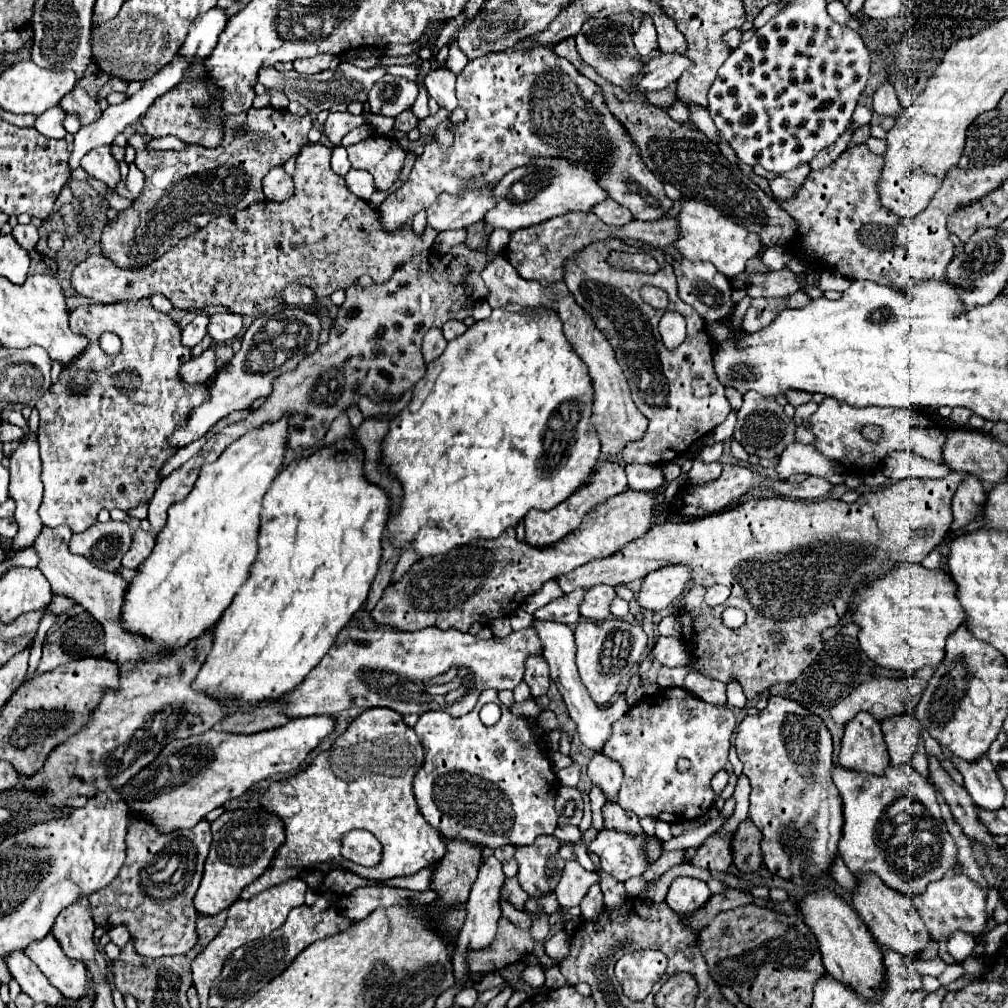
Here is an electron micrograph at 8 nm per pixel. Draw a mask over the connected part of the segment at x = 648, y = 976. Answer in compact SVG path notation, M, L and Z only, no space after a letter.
M636 950L616 962L616 978L630 1000L644 1000L664 976L666 966L666 954L658 950Z

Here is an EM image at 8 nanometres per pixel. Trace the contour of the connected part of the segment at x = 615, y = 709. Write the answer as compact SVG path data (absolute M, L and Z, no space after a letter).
M534 620L532 622L532 628L536 630L540 642L542 642L542 654L544 658L548 660L550 664L550 678L556 682L564 702L566 702L566 708L570 712L570 718L576 722L578 726L578 734L580 734L580 740L584 746L588 746L590 750L594 752L600 752L606 738L610 736L610 724L616 722L622 714L626 714L628 710L628 704L626 704L626 696L618 696L618 700L610 706L610 708L600 708L596 706L594 700L590 700L590 694L588 690L584 688L580 676L578 676L578 670L576 670L576 642L574 642L574 632L570 630L570 626L562 624L562 622L546 622L546 620Z

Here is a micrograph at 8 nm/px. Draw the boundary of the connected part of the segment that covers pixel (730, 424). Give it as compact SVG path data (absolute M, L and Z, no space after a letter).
M732 410L732 412L728 414L726 422L722 422L722 426L716 426L716 430L710 434L708 444L714 444L714 442L720 442L720 440L732 438L732 434L734 434L734 426L736 426L736 420L738 420L738 410Z

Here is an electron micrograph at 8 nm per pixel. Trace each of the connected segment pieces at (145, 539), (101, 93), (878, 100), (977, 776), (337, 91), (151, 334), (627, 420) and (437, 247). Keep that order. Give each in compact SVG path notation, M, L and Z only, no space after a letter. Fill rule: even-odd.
M136 528L134 532L134 542L132 542L132 548L124 554L122 558L122 566L124 568L138 568L154 550L154 536L150 532L144 532L140 528Z
M110 78L100 90L98 90L98 100L102 100L106 94L110 94L110 92L124 92L126 90L126 86L128 86L128 82L126 80L120 80L120 78Z
M884 82L878 86L878 90L874 92L874 106L872 110L876 114L884 114L884 116L894 116L900 114L902 104L898 100L898 94L894 90L894 86L890 82Z
M942 748L942 754L964 776L964 788L968 790L968 794L972 796L976 806L982 806L988 810L1002 808L1006 792L1004 792L1004 786L1000 782L998 774L994 772L994 766L990 764L990 760L986 756L974 760L974 762L968 762L968 760L962 760L954 754L950 754L948 748Z
M340 62L334 70L324 70L318 74L300 74L296 70L280 72L276 68L262 68L258 72L258 80L268 90L280 90L288 96L288 100L296 100L308 108L310 114L318 114L320 110L330 110L336 104L350 104L350 102L366 102L370 88L386 74L384 68L370 68L362 70L358 66Z
M148 298L78 306L70 312L70 328L88 338L88 346L74 362L62 368L58 382L36 402L40 412L38 442L44 482L40 518L48 526L66 524L72 532L82 532L96 522L100 510L132 510L140 504L150 504L162 482L158 476L160 468L178 452L176 446L170 446L168 438L174 430L186 426L194 408L210 398L210 384L188 384L180 378L180 366L192 358L192 350L182 344L178 322L154 310ZM106 330L122 338L122 352L118 356L106 356L98 346L98 338Z
M496 256L494 260L490 260L480 276L488 286L486 302L492 308L498 308L504 304L520 304L526 308L546 306L560 314L560 318L564 322L566 338L570 338L572 346L578 350L580 358L586 362L592 382L594 382L596 400L594 400L594 408L592 408L592 422L596 424L596 430L598 430L598 436L602 442L602 452L608 456L616 456L622 452L622 446L626 446L626 442L642 438L642 434L646 430L646 418L638 412L638 408L634 406L634 402L630 398L628 382L622 374L622 368L616 362L614 350L612 350L608 338L596 328L590 314L576 304L568 286L564 282L552 282L548 286L542 286L538 282L526 282L524 278L518 276L518 272L510 266L510 262L506 262L504 256Z
M446 230L446 232L440 232L436 236L432 248L434 248L434 252L440 252L440 254L444 252L446 254L450 248L462 244L464 238L466 238L466 232L464 230Z

